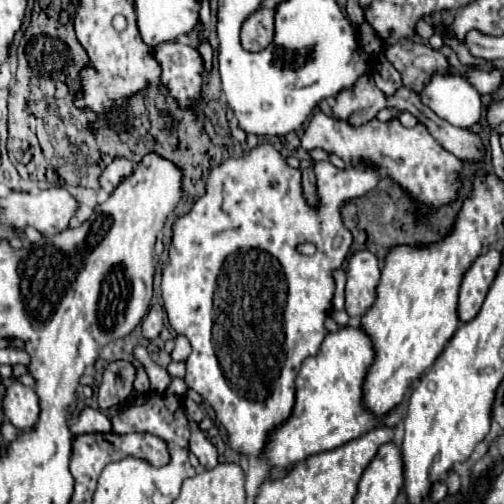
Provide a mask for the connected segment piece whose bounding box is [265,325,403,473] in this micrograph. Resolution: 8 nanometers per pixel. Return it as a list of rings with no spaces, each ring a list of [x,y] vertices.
[[[341,327],[335,333],[327,333],[321,349],[315,357],[303,361],[295,379],[295,407],[291,417],[273,431],[265,457],[273,473],[281,473],[285,465],[295,465],[305,457],[321,451],[331,451],[345,445],[351,439],[369,433],[371,429],[385,425],[395,427],[403,419],[403,407],[397,405],[387,415],[375,415],[363,405],[363,381],[373,365],[375,349],[371,337],[361,327]]]

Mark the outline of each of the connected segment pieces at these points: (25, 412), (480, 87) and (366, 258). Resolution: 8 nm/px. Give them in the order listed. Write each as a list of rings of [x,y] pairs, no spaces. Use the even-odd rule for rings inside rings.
[[[13,383],[7,389],[7,395],[3,399],[3,409],[7,419],[21,431],[29,431],[37,425],[41,407],[39,397],[33,387],[25,387],[21,383]]]
[[[471,67],[469,69],[469,81],[479,93],[491,93],[503,83],[503,73],[499,69],[485,71],[483,67]]]
[[[369,249],[351,253],[347,261],[347,285],[345,285],[345,311],[349,317],[363,315],[373,303],[373,293],[379,281],[379,261]]]

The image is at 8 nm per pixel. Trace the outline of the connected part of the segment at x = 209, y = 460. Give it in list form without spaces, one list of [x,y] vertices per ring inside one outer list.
[[[189,419],[189,431],[191,431],[191,441],[189,441],[191,453],[197,455],[203,469],[213,469],[217,465],[215,445],[205,437],[205,433],[197,427],[197,423],[193,419]]]

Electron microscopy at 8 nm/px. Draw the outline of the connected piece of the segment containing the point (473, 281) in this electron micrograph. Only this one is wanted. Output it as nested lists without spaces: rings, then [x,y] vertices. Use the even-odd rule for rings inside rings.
[[[489,249],[487,253],[479,255],[475,263],[469,267],[459,289],[459,319],[461,321],[471,321],[479,313],[485,301],[485,295],[497,275],[499,265],[501,265],[501,253],[497,249]]]

